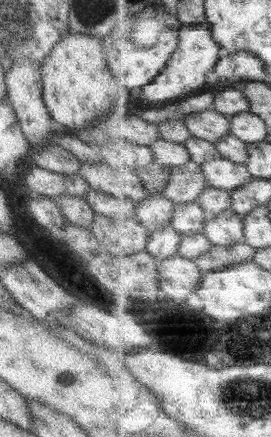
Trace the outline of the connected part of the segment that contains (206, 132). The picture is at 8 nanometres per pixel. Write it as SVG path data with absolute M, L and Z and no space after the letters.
M217 110L195 112L184 119L195 137L216 143L232 134L232 119Z

